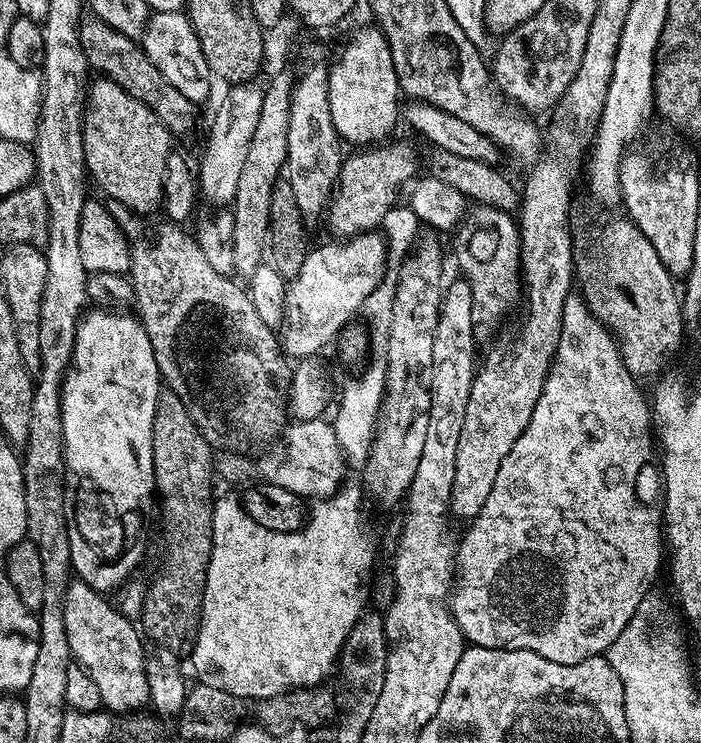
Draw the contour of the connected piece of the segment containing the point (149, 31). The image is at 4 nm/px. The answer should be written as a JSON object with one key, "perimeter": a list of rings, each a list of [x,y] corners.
{"perimeter":[[[183,11],[152,12],[148,24],[144,28],[142,47],[150,62],[161,71],[175,89],[180,90],[186,98],[201,102],[212,92],[214,77],[208,69],[206,54],[202,54],[202,46],[194,28]]]}

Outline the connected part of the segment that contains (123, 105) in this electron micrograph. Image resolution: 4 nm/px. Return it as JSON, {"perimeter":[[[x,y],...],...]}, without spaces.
{"perimeter":[[[109,78],[98,79],[89,92],[87,89],[82,104],[87,171],[92,171],[108,200],[122,202],[132,212],[152,214],[161,207],[164,198],[164,175],[168,155],[174,151],[173,137],[152,109],[132,97],[126,88]]]}

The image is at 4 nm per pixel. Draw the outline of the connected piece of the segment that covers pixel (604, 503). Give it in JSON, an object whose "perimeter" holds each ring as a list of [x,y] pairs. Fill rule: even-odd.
{"perimeter":[[[562,322],[562,334],[558,342],[556,357],[552,360],[552,368],[544,383],[542,394],[534,406],[534,414],[518,442],[514,442],[514,450],[510,450],[508,457],[502,462],[498,470],[498,478],[494,478],[494,490],[490,490],[490,498],[486,498],[480,513],[471,521],[472,529],[468,537],[462,540],[462,564],[472,568],[468,581],[464,584],[464,592],[455,593],[456,602],[452,604],[452,612],[460,629],[464,632],[464,639],[469,645],[478,648],[513,648],[514,650],[530,650],[534,654],[542,654],[550,662],[559,664],[580,664],[591,656],[604,656],[609,646],[618,639],[627,624],[641,611],[640,603],[644,600],[644,591],[648,588],[648,580],[656,576],[656,567],[660,560],[656,555],[662,552],[662,532],[647,516],[647,511],[641,505],[632,501],[632,476],[636,476],[636,464],[644,460],[644,408],[640,408],[641,396],[632,392],[632,384],[628,384],[628,377],[620,372],[620,364],[616,364],[616,380],[608,384],[604,380],[604,368],[600,368],[600,360],[596,360],[596,352],[592,348],[597,341],[588,341],[588,347],[580,344],[580,352],[572,352],[576,344],[568,340],[568,332],[576,332],[572,324]],[[616,416],[628,416],[624,423],[614,423]]]}

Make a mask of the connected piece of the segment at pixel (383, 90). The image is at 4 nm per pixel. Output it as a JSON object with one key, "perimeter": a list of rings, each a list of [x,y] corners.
{"perimeter":[[[371,27],[358,29],[328,69],[330,118],[334,118],[334,130],[341,141],[360,144],[356,146],[370,146],[374,140],[382,139],[398,124],[402,110],[402,93],[388,39],[379,27]]]}

